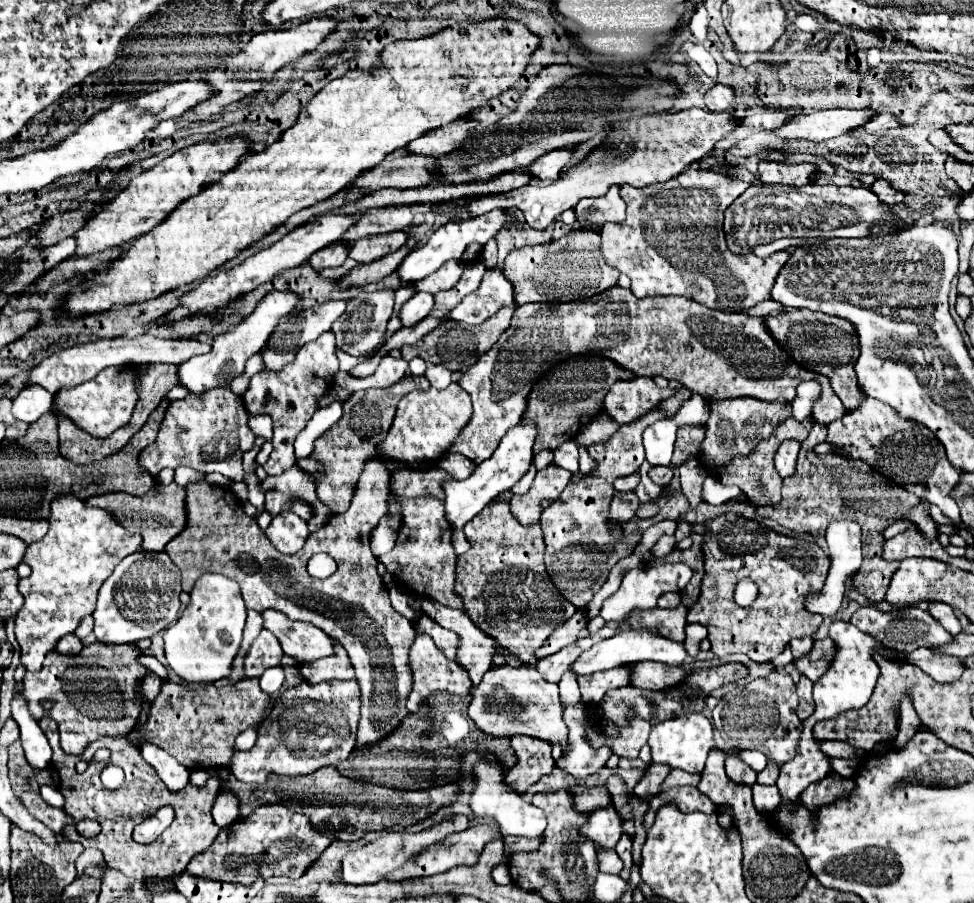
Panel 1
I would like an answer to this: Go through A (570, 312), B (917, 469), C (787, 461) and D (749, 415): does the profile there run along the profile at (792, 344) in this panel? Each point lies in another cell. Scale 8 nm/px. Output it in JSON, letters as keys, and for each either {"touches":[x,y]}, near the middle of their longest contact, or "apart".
{"A":{"touches":[805,365]},"B":{"touches":[859,405]},"C":"apart","D":"apart"}

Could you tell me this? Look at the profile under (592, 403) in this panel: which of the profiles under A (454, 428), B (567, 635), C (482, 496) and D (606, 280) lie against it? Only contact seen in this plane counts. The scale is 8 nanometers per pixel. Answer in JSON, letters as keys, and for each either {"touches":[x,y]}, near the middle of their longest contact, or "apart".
{"A":"apart","B":"apart","C":{"touches":[535,433]},"D":"apart"}

